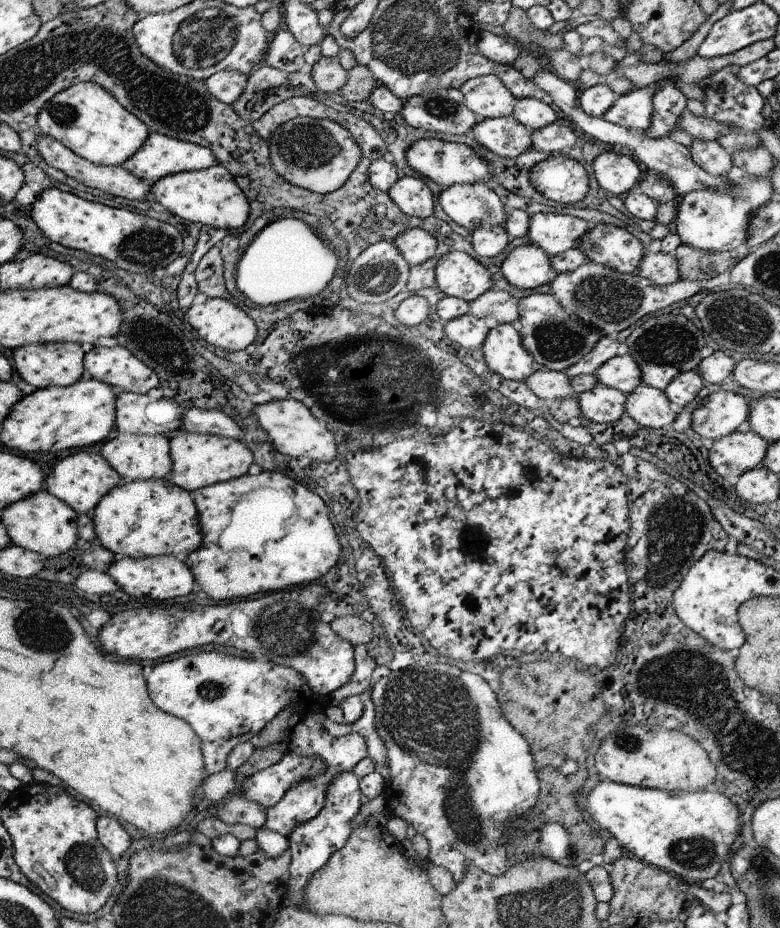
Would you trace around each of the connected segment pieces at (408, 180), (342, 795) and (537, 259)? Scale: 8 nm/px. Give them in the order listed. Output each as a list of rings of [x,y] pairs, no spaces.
[[[400,175],[387,193],[392,202],[408,216],[420,219],[434,214],[432,192],[418,177]]]
[[[344,771],[336,775],[335,779],[331,780],[331,786],[327,788],[328,802],[323,806],[322,812],[316,818],[299,824],[289,834],[291,866],[289,885],[287,886],[290,897],[286,901],[287,904],[303,909],[301,904],[307,880],[326,864],[334,851],[346,844],[350,833],[353,831],[350,820],[359,813],[362,803],[359,779],[352,771]]]
[[[531,242],[514,248],[506,256],[500,268],[504,278],[512,286],[516,286],[516,288],[521,288],[522,290],[536,290],[536,288],[542,288],[542,286],[552,282],[548,280],[548,274],[552,270],[549,260],[550,256],[548,256],[547,252]]]

